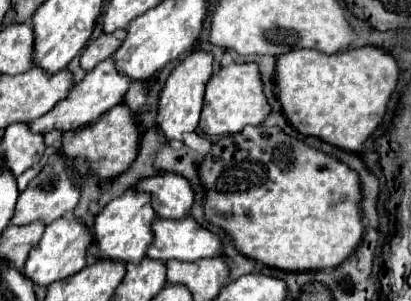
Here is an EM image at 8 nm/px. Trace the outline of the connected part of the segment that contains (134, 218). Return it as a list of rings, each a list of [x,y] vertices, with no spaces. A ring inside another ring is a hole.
[[[136,188],[126,190],[120,198],[112,200],[102,208],[102,212],[96,216],[96,222],[92,226],[100,256],[122,260],[122,262],[140,262],[140,258],[146,256],[146,250],[154,240],[152,224],[156,220],[158,220],[158,214],[152,208],[150,194],[138,192]]]

